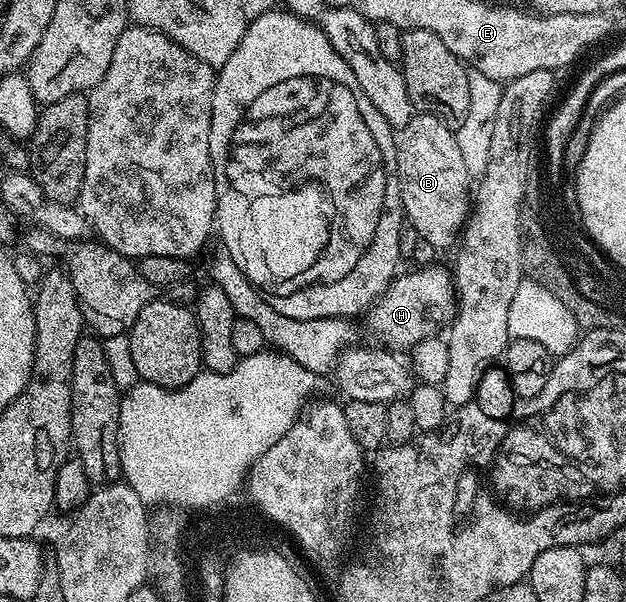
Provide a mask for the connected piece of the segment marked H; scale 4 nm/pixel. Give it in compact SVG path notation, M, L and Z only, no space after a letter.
M429 265L405 270L397 274L392 284L385 289L379 299L368 308L362 322L372 335L380 335L379 342L388 349L411 349L424 339L433 338L440 323L448 323L458 311L458 292L450 278L450 271L444 267Z

